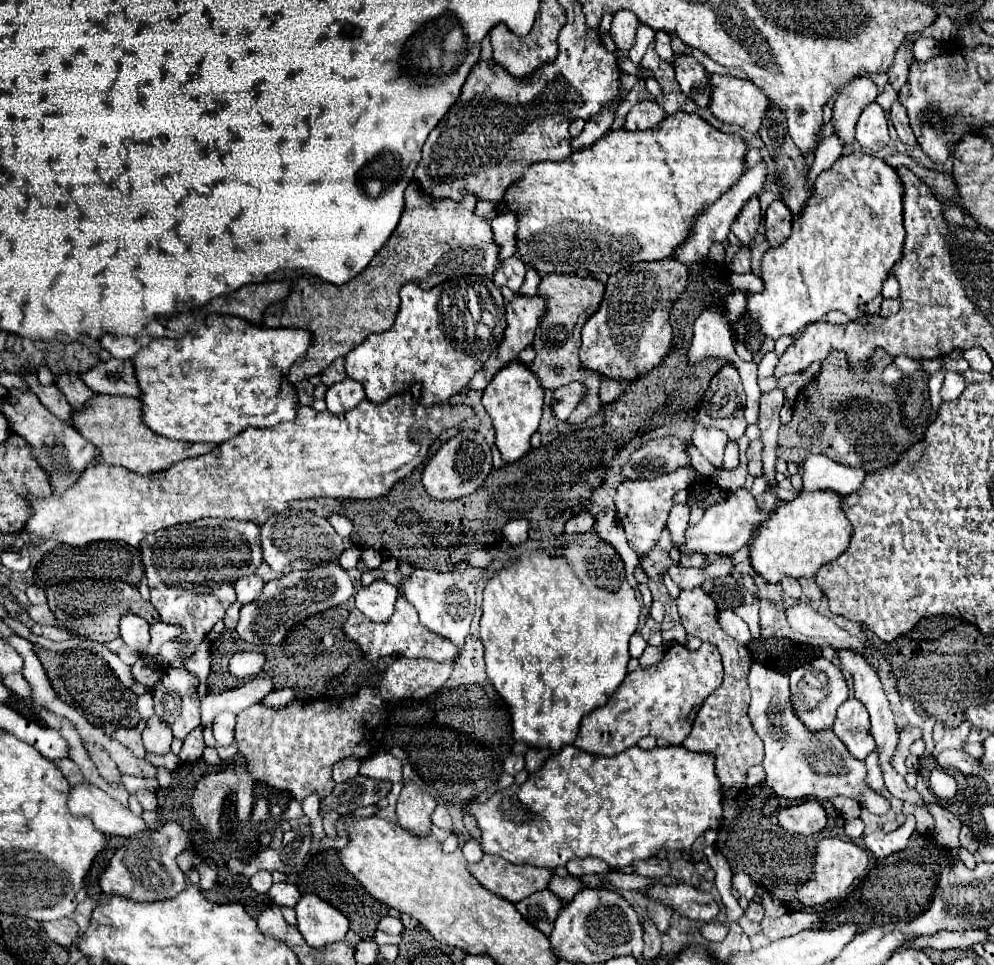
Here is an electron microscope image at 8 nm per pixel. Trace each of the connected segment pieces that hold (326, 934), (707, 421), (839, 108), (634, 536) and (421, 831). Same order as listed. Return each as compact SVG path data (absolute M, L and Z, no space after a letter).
M302 895L294 907L298 917L298 931L310 947L324 947L342 941L348 933L348 919L318 895Z
M724 365L714 377L704 395L704 403L698 411L698 421L704 427L716 427L728 433L732 441L738 441L746 429L744 421L744 391L738 371L732 365Z
M870 77L854 79L840 91L840 95L832 107L834 109L832 125L834 125L834 133L840 137L844 147L854 145L856 121L858 121L860 113L864 111L864 107L876 99L876 95L878 95L878 91L876 91L874 83L870 81Z
M686 467L686 469L678 469L674 473L668 473L668 475L662 475L662 477L656 477L652 481L624 481L618 491L616 491L616 497L614 497L614 503L616 503L616 509L618 509L618 519L626 531L626 539L628 539L628 545L640 553L640 555L646 555L660 539L660 533L666 525L666 519L668 519L668 513L674 505L674 497L678 489L686 489L694 479L694 469L692 467Z
M414 783L404 785L396 805L398 825L418 835L430 835L430 827L432 827L430 815L434 813L436 805L438 803L434 801L434 797L418 789Z

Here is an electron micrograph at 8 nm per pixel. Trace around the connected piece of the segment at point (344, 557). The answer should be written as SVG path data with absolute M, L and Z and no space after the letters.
M358 547L346 549L346 551L340 555L340 565L342 565L346 571L354 569L354 567L358 565L358 561L360 561L360 549L358 549Z

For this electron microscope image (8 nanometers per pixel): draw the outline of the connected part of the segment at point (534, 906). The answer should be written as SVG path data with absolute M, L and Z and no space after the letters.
M548 889L536 891L536 893L532 893L532 897L518 903L520 915L546 935L552 933L554 919L558 915L560 907L562 907L560 899L556 899L556 895L552 895L552 891L548 891Z

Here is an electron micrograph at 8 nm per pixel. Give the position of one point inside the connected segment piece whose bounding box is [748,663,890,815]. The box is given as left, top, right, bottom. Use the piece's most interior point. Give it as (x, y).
(799, 765)

